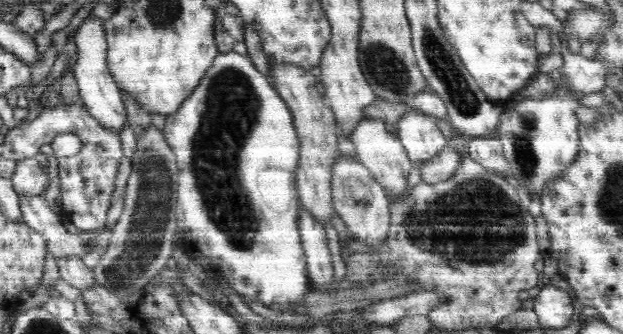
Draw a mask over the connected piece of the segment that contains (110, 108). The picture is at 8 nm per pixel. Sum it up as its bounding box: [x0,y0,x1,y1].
[73,17,127,134]

